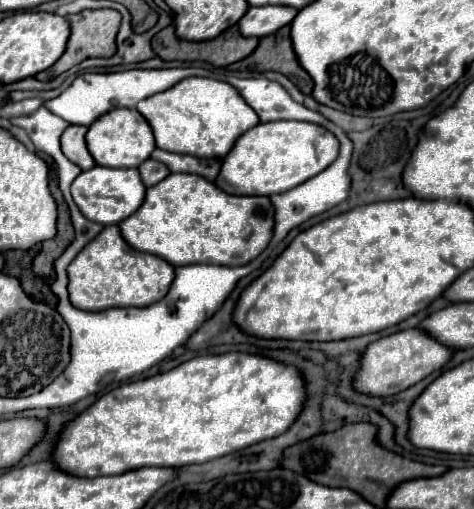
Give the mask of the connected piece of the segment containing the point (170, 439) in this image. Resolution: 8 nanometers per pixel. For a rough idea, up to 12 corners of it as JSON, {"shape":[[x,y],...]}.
{"shape":[[241,352],[119,386],[63,426],[77,476],[283,434],[305,382]]}

